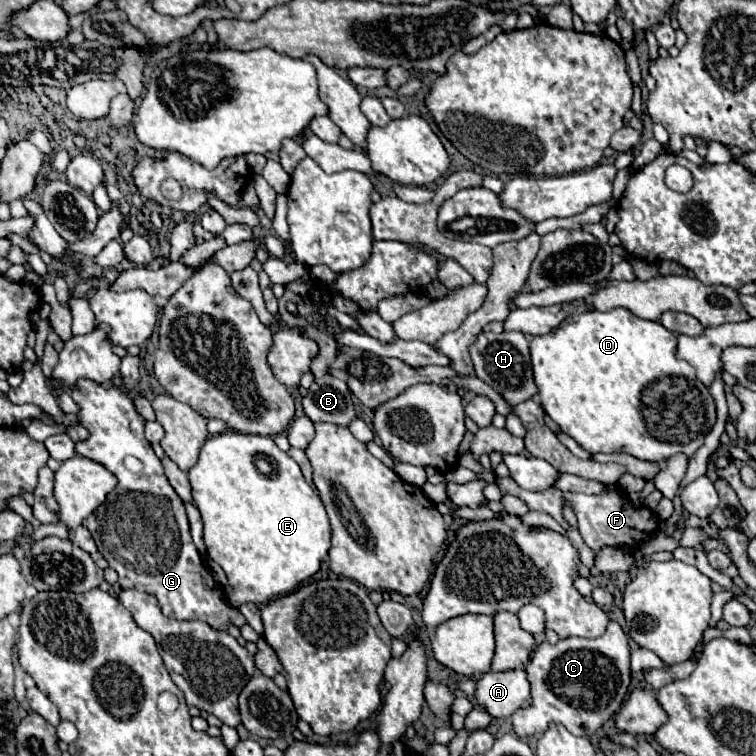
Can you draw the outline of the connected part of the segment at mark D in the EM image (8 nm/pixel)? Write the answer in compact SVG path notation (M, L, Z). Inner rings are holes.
M614 308L608 312L600 312L600 310L586 310L586 312L576 312L572 316L568 316L556 330L544 334L544 336L532 336L530 340L530 354L532 354L532 370L534 370L534 382L538 386L538 394L542 400L542 408L550 414L550 418L560 426L562 432L566 432L568 436L572 436L584 450L588 452L624 452L624 454L632 454L640 460L648 460L648 462L664 462L666 458L674 456L674 454L686 454L692 456L704 442L706 434L712 430L714 422L716 422L716 408L714 408L714 400L708 392L708 388L696 378L694 368L676 358L676 336L666 330L660 322L652 322L652 320L642 320L638 316L634 316L632 312L628 312L626 308Z

